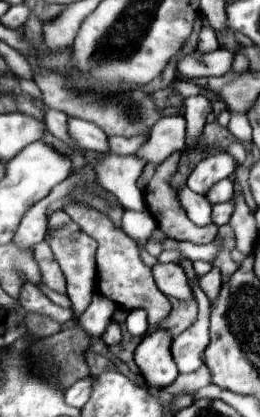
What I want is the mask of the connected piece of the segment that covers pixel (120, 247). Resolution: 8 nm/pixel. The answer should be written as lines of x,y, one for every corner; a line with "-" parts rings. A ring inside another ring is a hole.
67,202
63,210
71,216
73,222
77,222
85,234
97,240
97,290
115,302
117,308
123,310
139,310
143,308
149,318
149,326
157,328
161,320
165,320
171,314
171,302
169,298
155,286
151,268
145,266
139,258
137,244
121,230
117,228
107,214
83,204
83,202

